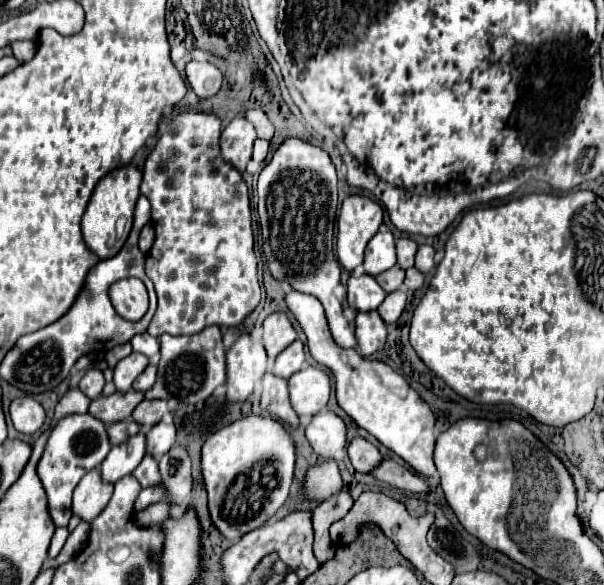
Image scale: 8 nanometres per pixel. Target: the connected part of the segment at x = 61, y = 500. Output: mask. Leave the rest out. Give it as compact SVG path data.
M71 414L59 420L59 424L53 428L43 456L37 462L37 474L43 482L43 488L49 496L49 512L55 522L55 526L67 526L71 518L71 496L79 480L93 468L97 468L107 452L111 450L105 424L97 418L91 418L91 414Z

